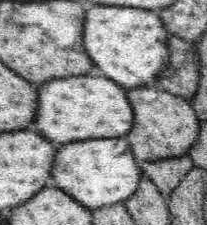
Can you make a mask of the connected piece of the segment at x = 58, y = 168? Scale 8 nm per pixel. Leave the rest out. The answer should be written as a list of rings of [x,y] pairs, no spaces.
[[[124,136],[115,138],[98,138],[95,140],[73,141],[57,145],[51,169],[52,183],[78,203],[94,208],[111,206],[124,202],[137,191],[141,175],[128,140]]]

